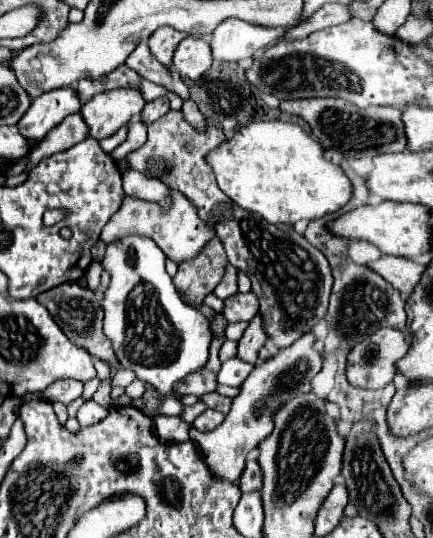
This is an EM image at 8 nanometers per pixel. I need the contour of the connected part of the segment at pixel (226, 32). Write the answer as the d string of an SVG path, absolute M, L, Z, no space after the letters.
M225 19L211 33L209 45L217 61L241 61L253 57L259 49L273 43L285 29L267 29L239 19Z

